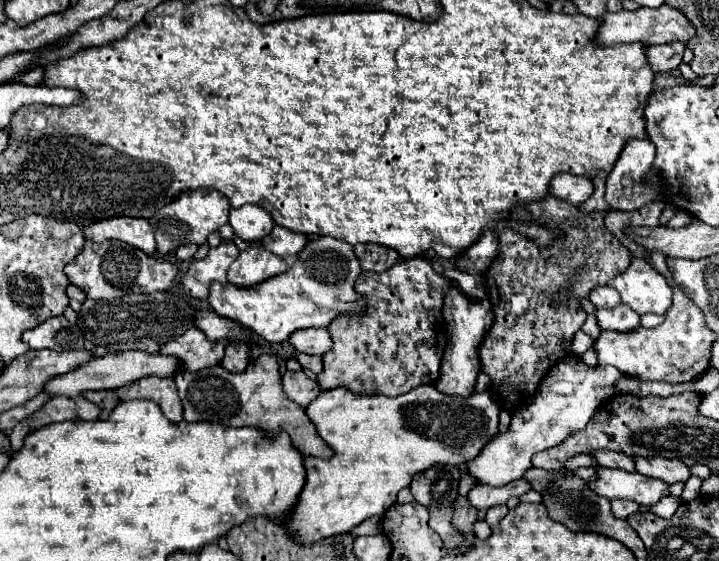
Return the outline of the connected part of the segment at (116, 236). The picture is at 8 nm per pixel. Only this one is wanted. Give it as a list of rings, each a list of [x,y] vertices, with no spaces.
[[[108,218],[100,220],[96,224],[86,226],[84,238],[92,242],[104,242],[104,240],[120,240],[126,244],[132,244],[140,248],[144,254],[154,254],[156,252],[156,240],[154,232],[144,218]]]

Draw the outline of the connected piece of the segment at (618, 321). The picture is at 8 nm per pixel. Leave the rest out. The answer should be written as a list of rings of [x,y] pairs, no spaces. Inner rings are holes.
[[[618,304],[616,308],[598,308],[594,316],[600,330],[628,332],[640,326],[640,314],[634,312],[628,304]]]

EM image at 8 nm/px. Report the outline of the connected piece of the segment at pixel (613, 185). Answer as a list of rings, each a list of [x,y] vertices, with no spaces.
[[[628,140],[628,144],[624,144],[624,146],[626,148],[624,148],[624,152],[620,152],[620,160],[616,160],[616,168],[612,168],[612,172],[606,180],[608,190],[606,190],[604,198],[614,210],[633,211],[661,199],[664,189],[654,170],[644,170],[642,172],[642,168],[652,168],[654,144],[650,140]]]

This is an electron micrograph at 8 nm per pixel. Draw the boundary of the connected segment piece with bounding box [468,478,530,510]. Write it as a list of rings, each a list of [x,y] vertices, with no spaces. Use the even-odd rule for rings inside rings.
[[[520,478],[512,484],[506,484],[506,486],[500,486],[500,488],[494,488],[494,486],[486,486],[486,484],[476,484],[470,492],[468,492],[468,502],[478,508],[478,510],[488,510],[492,506],[498,506],[498,504],[506,504],[508,498],[512,496],[522,496],[524,492],[530,490],[530,484]]]

